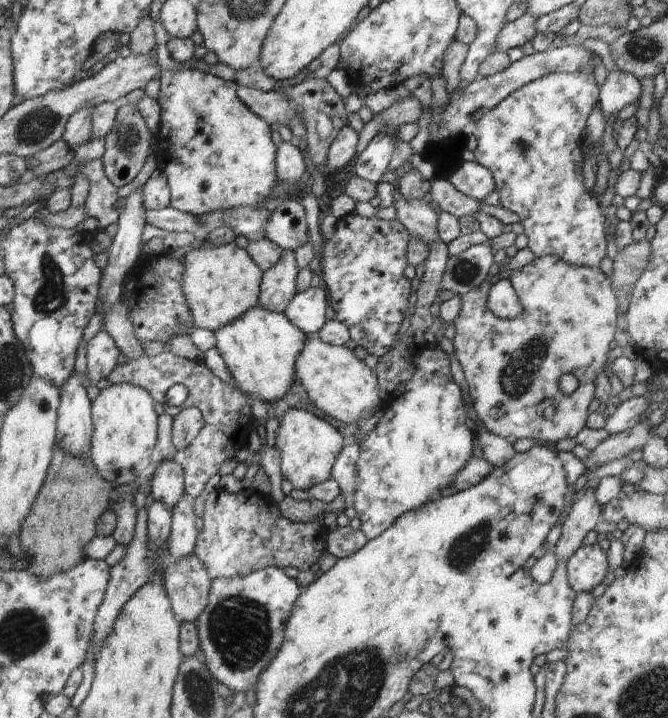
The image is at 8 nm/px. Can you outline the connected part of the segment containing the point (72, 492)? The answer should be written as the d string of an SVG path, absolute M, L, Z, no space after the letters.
M56 443L47 478L86 478L86 480L44 479L36 498L36 512L27 514L19 541L24 570L40 579L49 579L56 573L66 572L86 558L84 547L97 536L96 523L109 509L109 494L113 484L104 480L90 461L68 455Z

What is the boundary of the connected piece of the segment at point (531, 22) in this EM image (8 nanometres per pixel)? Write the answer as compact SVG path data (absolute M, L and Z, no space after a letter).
M524 13L520 18L506 24L497 38L497 50L507 52L516 46L522 47L530 42L536 34L536 21L538 18L530 13Z

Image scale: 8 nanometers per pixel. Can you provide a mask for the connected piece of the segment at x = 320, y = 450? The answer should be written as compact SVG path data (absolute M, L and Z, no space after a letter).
M291 408L279 420L275 445L281 450L282 476L300 490L310 490L320 482L330 480L336 457L343 451L345 440L342 434L325 420L311 412Z

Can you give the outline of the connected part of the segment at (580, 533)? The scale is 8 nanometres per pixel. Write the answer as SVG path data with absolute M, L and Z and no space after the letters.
M595 490L584 492L579 500L570 508L564 524L560 524L561 535L552 550L557 562L567 560L582 546L589 532L596 528L602 520L600 506L596 502Z

